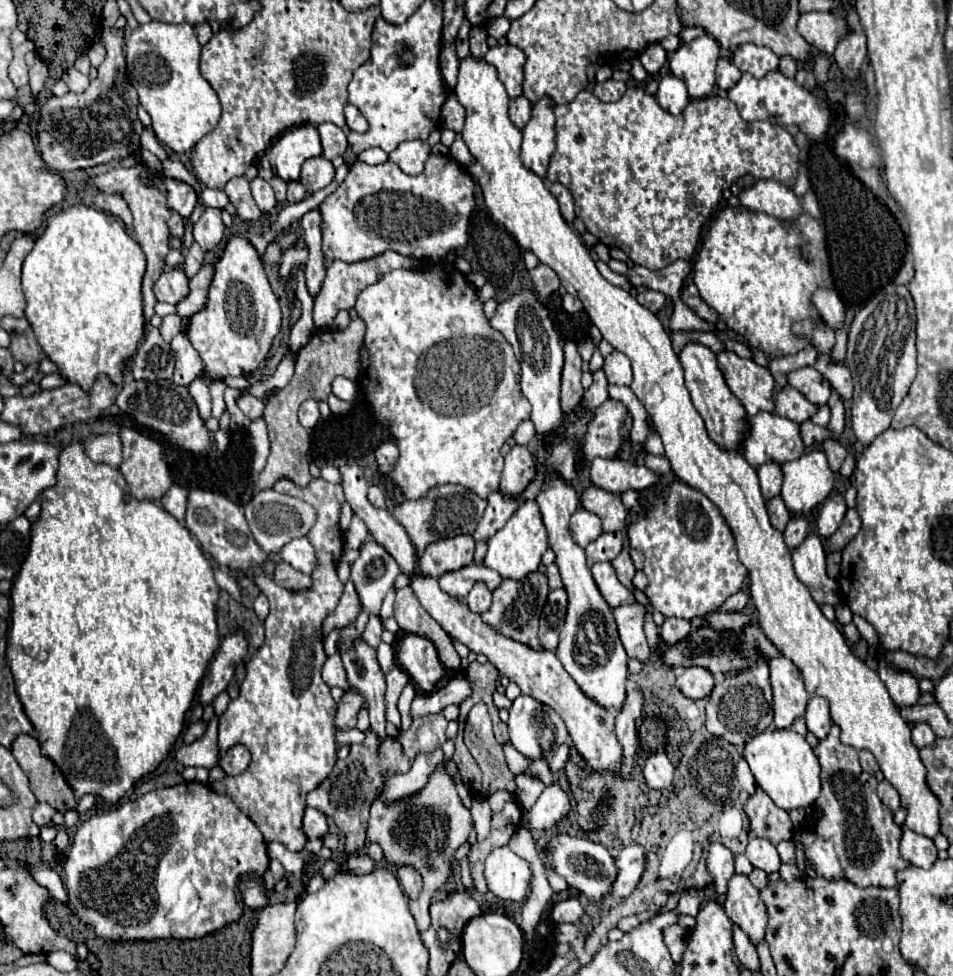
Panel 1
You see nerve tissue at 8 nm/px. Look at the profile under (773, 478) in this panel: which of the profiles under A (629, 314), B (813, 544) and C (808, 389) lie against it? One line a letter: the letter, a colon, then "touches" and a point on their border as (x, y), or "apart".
A: touches (759, 487)
B: apart
C: apart

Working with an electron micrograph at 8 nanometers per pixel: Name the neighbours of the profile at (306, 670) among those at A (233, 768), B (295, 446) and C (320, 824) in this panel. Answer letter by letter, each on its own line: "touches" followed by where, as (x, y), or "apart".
A: touches (249, 762)
B: touches (293, 483)
C: touches (302, 824)

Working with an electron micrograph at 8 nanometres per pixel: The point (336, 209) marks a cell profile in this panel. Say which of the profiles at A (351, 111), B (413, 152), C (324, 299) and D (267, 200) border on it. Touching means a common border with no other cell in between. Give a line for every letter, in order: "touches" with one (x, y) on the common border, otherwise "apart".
A: apart
B: touches (408, 173)
C: touches (379, 255)
D: apart

